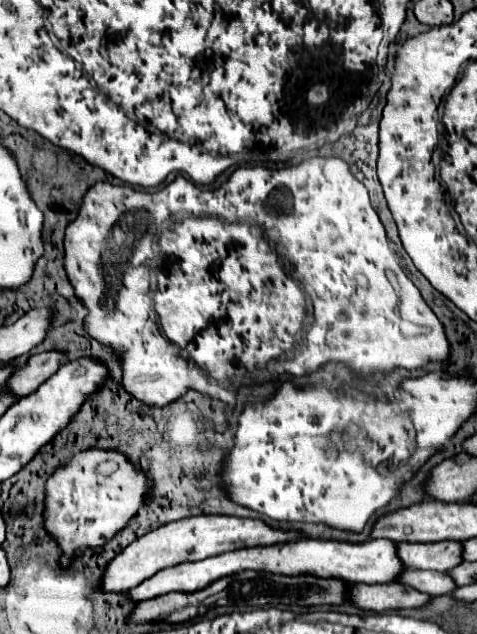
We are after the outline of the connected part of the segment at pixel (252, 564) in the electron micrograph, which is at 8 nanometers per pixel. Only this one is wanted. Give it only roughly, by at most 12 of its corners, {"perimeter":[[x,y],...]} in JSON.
{"perimeter":[[293,540],[163,568],[137,602],[195,592],[241,570],[395,582],[391,540]]}

